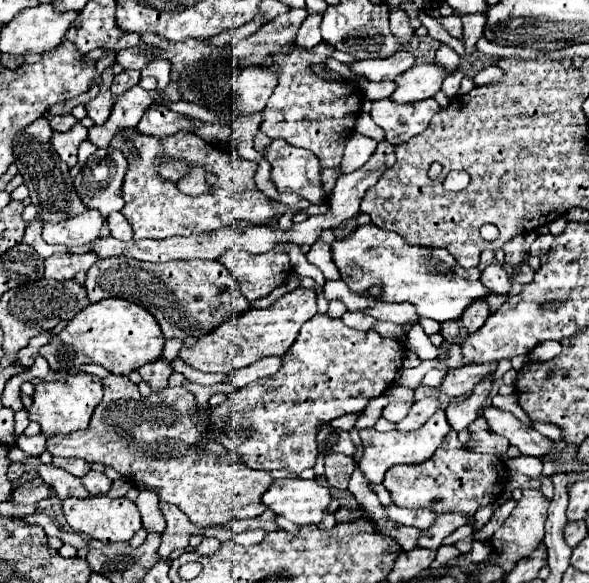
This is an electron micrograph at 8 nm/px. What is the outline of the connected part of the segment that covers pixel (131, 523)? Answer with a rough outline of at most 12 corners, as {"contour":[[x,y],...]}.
{"contour":[[66,498],[74,532],[104,544],[128,542],[142,528],[128,498]]}

